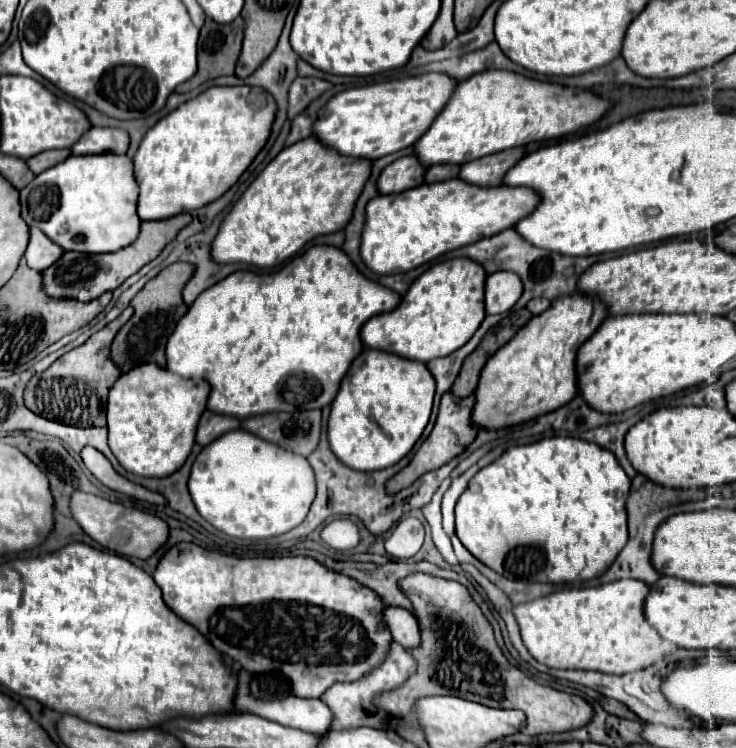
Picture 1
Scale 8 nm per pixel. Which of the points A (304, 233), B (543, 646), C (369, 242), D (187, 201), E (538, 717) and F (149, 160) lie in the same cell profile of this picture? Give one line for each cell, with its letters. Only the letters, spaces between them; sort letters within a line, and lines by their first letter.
A
B
C
D F
E

